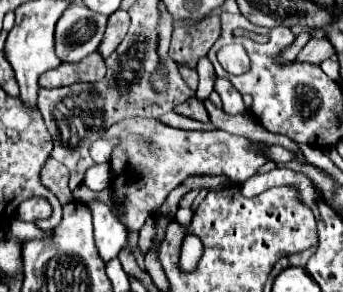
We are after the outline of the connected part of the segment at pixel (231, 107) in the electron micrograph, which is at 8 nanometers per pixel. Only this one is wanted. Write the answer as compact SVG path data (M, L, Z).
M217 79L217 93L223 101L223 111L229 115L239 115L245 113L245 103L241 99L241 93L227 81L227 79Z

